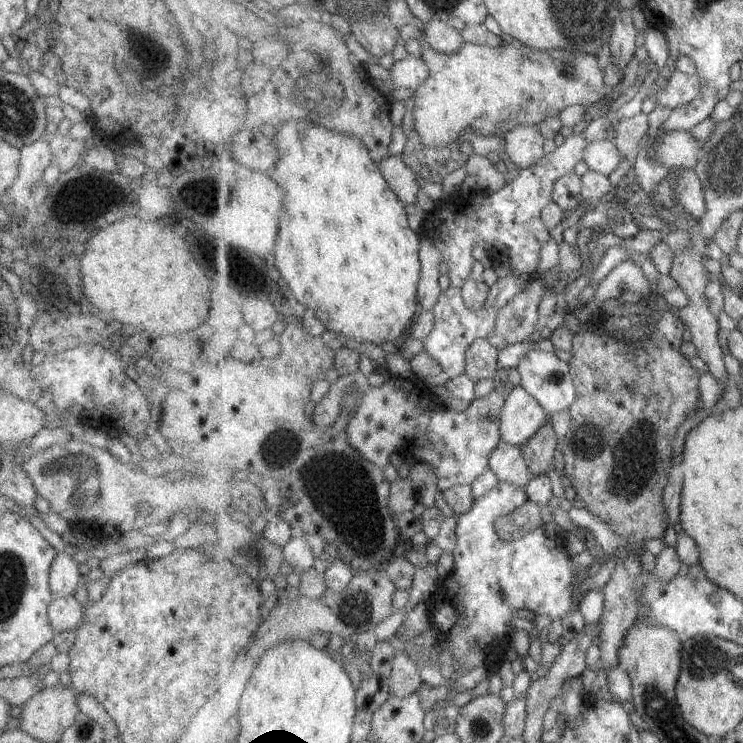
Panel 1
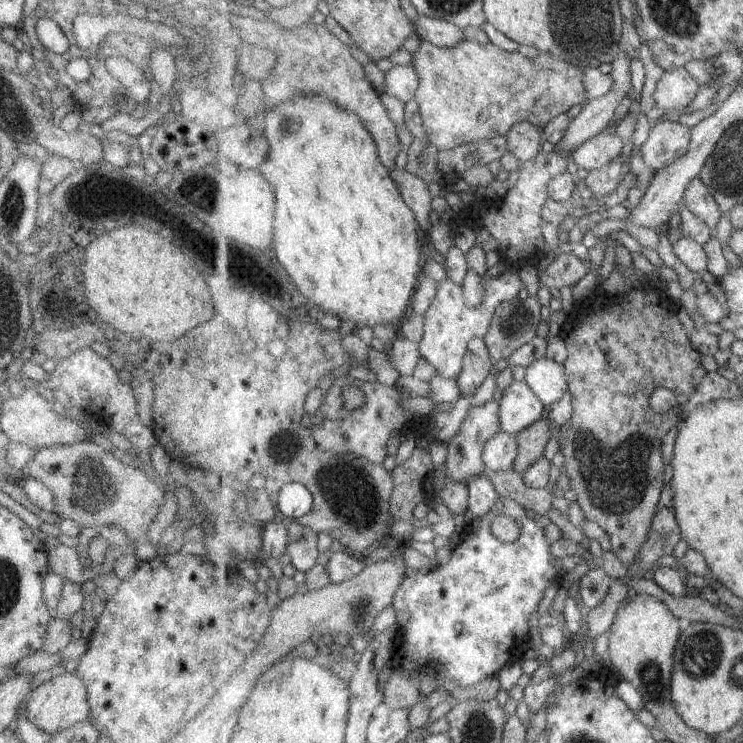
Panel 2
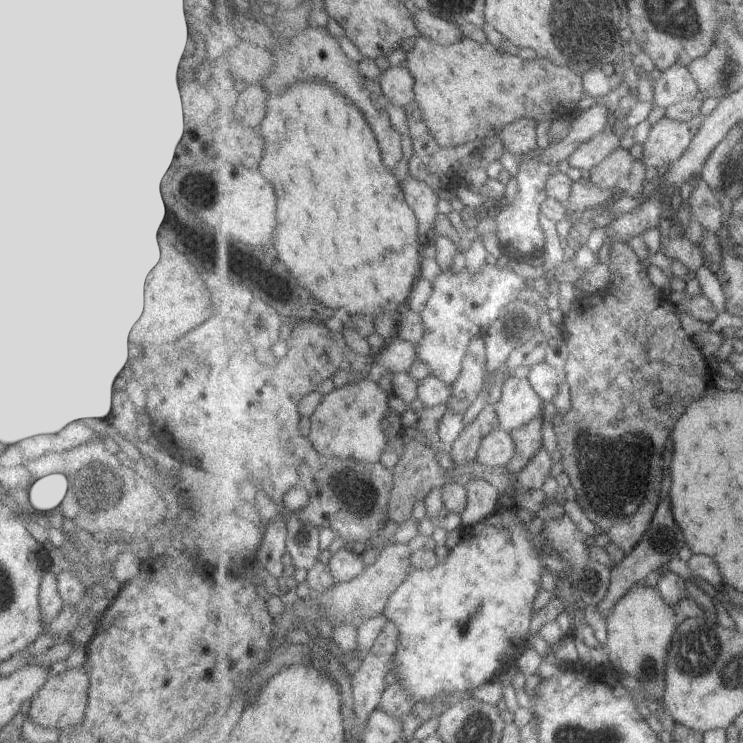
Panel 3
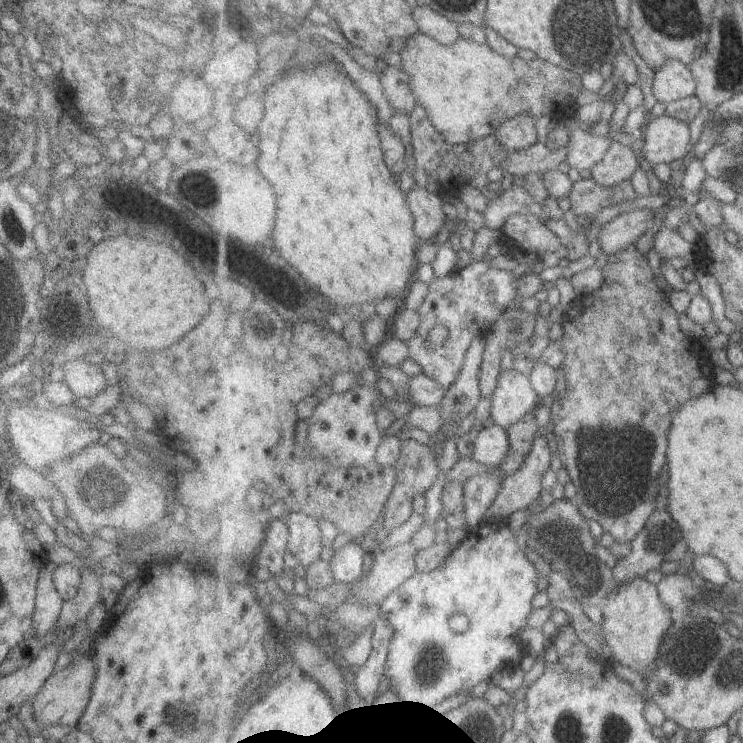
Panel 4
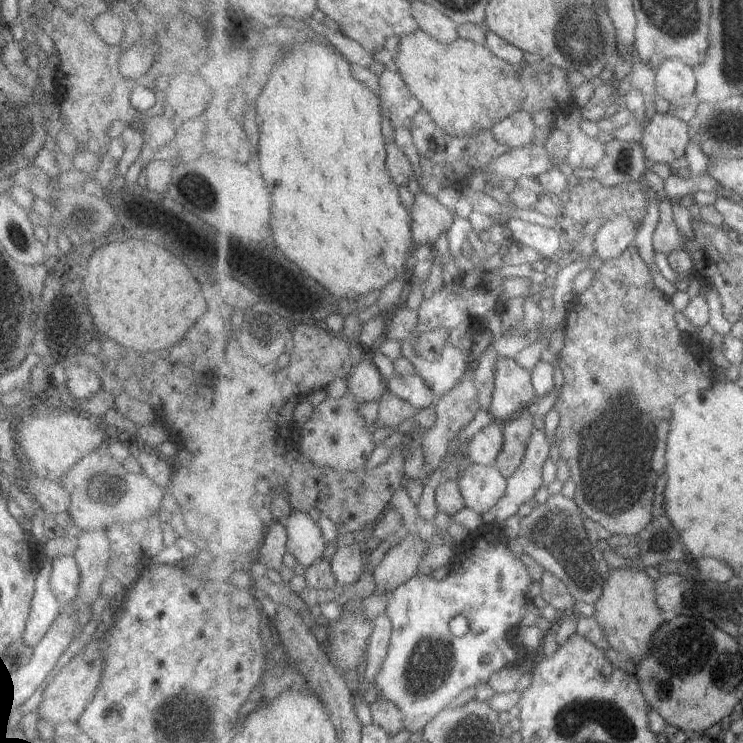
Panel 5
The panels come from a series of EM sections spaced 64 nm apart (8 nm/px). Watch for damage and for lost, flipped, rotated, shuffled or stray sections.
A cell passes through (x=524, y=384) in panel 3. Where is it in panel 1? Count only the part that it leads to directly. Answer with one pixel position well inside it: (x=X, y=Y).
(x=522, y=417)

